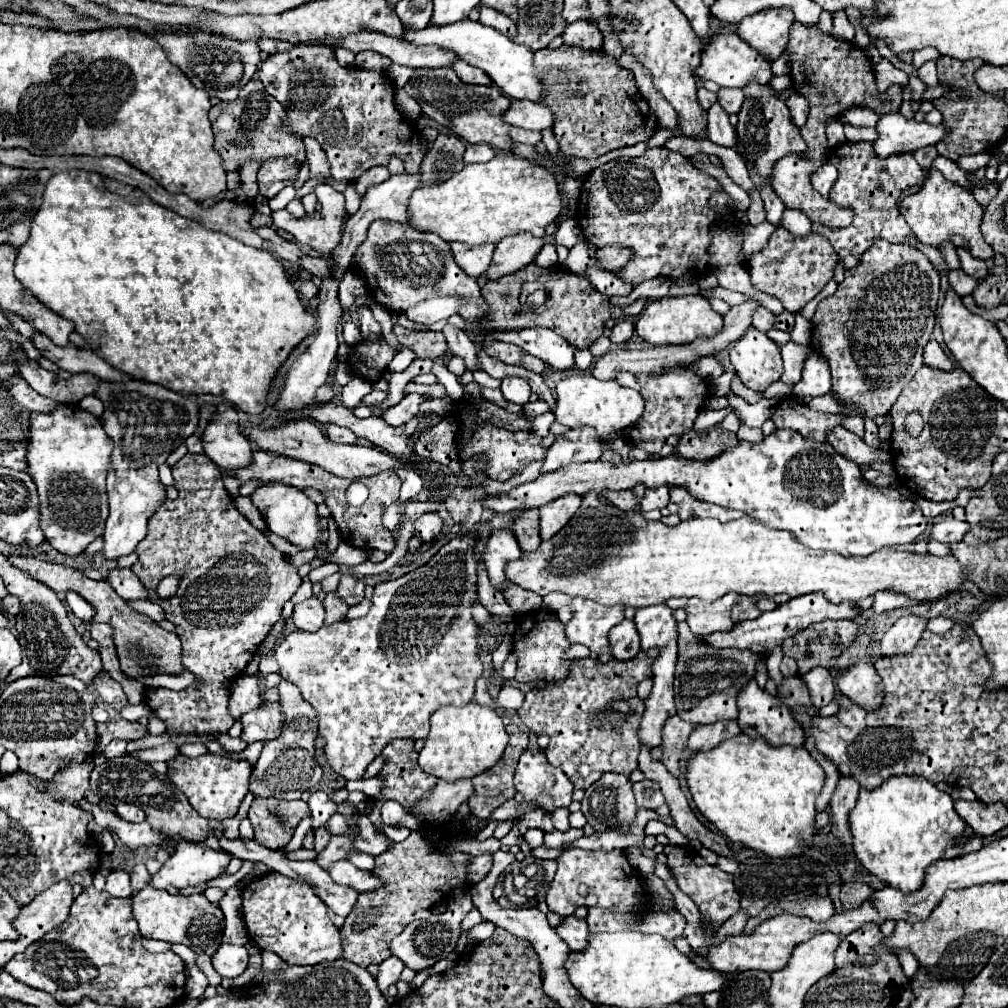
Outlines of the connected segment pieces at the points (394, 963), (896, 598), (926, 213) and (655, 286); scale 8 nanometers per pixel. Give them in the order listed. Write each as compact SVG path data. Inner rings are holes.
M388 957L388 959L386 959L384 963L380 963L378 967L380 967L380 973L378 973L376 981L378 981L380 991L384 993L384 991L388 989L388 985L392 985L392 983L396 983L396 981L400 979L400 973L402 973L402 969L404 969L404 963L398 961L396 957Z
M878 591L874 593L874 613L884 613L884 611L890 611L890 609L898 609L898 607L912 607L912 605L918 605L916 599L910 601L908 595L898 595L894 591Z
M936 169L928 171L926 181L918 193L908 195L900 203L900 213L904 215L912 233L926 245L936 247L942 241L948 241L948 237L952 233L956 233L956 235L962 235L970 243L970 253L976 255L978 259L992 259L994 257L994 249L984 241L984 237L980 233L980 221L984 215L982 205L974 199L974 195L968 189L960 187L954 181L948 181Z
M656 277L650 281L644 281L640 285L634 287L634 291L628 297L612 297L614 303L618 307L624 307L628 303L632 303L638 297L648 297L648 299L658 299L658 297L666 297L668 295L668 287L670 287L670 279L666 277Z

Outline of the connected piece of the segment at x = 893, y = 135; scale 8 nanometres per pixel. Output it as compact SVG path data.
M902 113L884 115L878 125L878 139L874 141L874 151L878 157L888 157L902 151L916 151L920 147L936 145L946 137L944 123L930 125L926 121L906 119Z

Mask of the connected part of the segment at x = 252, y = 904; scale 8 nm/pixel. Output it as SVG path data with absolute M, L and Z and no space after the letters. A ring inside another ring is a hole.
M266 873L246 883L242 889L242 915L244 915L244 923L246 923L250 939L262 951L272 951L290 965L318 965L318 963L336 961L342 957L340 931L328 917L328 907L322 901L318 901L318 895L314 893L314 889L304 881L296 881L280 873Z

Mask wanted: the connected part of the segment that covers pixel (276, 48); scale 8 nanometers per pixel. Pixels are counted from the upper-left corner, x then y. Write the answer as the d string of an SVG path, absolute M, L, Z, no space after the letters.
M262 39L262 41L256 41L260 51L266 53L266 55L274 55L274 53L280 53L280 51L286 51L292 47L292 43L284 43L280 39Z

